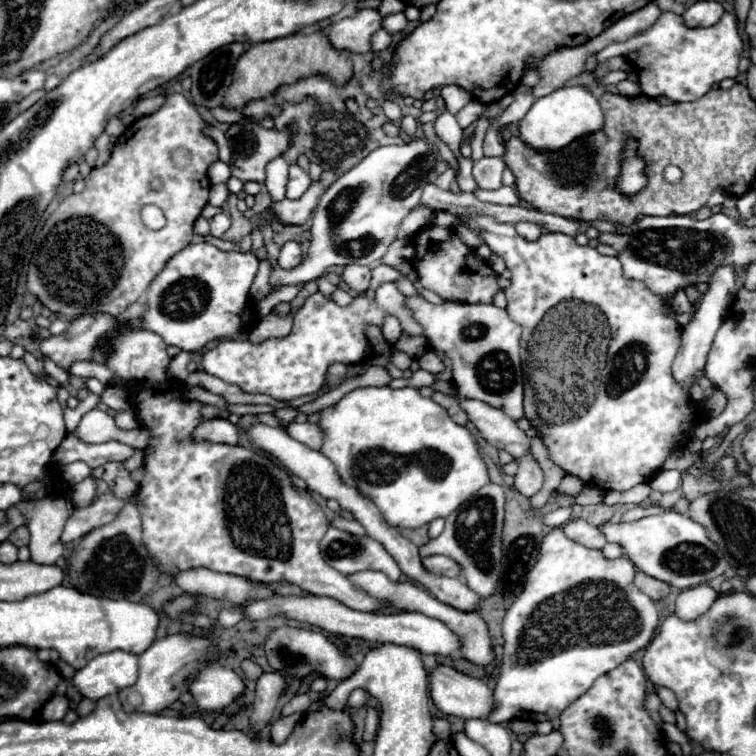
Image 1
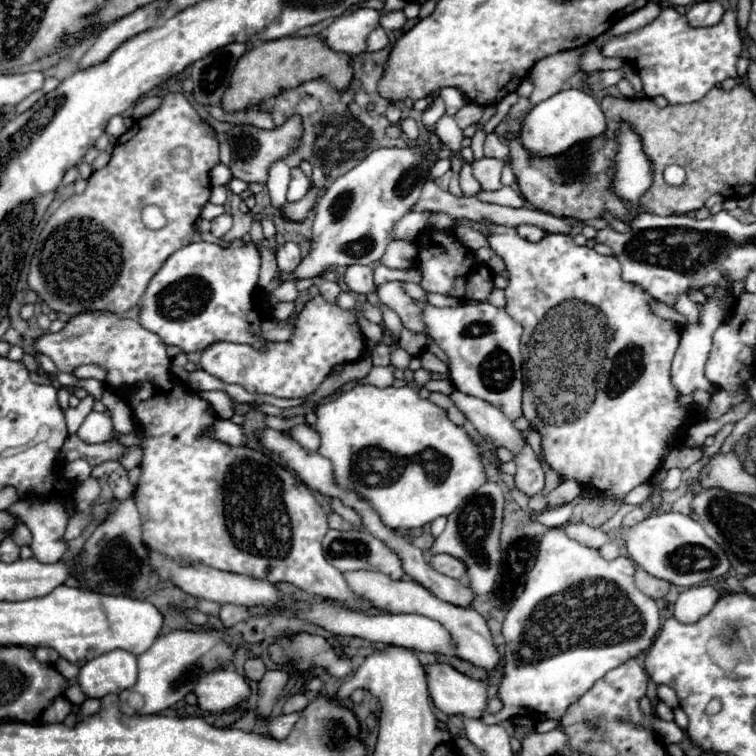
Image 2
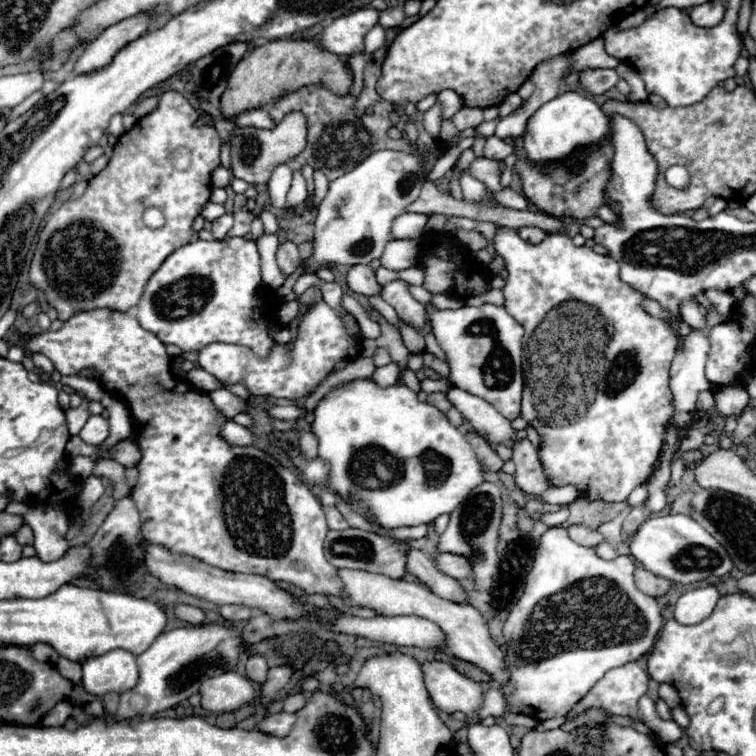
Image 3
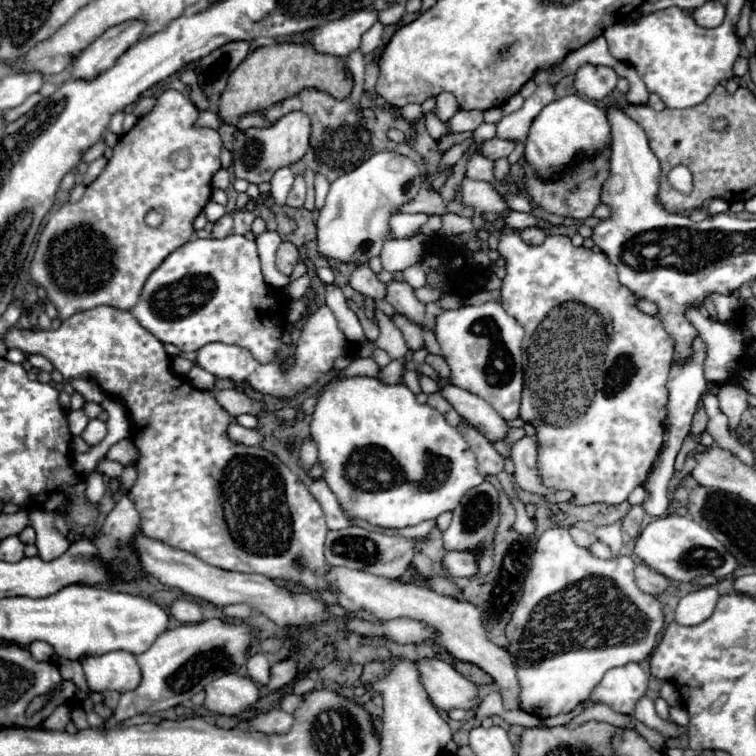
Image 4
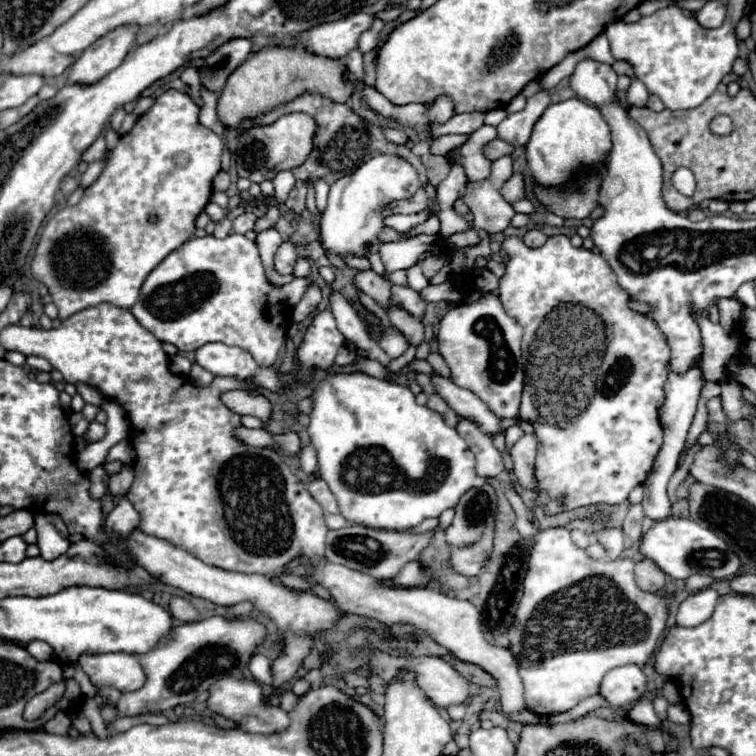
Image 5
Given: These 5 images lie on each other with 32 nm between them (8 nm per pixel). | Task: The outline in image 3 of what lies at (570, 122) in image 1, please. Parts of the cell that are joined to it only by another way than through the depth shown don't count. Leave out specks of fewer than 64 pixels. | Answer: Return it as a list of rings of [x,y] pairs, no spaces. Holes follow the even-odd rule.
[[[566,92],[548,104],[540,106],[536,116],[528,120],[528,128],[524,134],[524,152],[528,162],[536,166],[546,166],[554,162],[566,160],[576,148],[592,146],[610,138],[610,120],[602,112],[602,108],[588,96],[578,92]]]

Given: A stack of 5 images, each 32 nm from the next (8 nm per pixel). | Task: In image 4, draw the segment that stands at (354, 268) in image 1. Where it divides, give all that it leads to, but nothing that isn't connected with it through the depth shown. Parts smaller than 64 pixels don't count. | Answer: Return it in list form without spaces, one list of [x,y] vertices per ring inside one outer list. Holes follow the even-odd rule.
[[[358,266],[352,276],[350,276],[350,286],[364,294],[364,296],[370,296],[370,298],[380,298],[384,300],[386,298],[386,288],[388,284],[384,284],[378,274],[374,274],[368,266]]]

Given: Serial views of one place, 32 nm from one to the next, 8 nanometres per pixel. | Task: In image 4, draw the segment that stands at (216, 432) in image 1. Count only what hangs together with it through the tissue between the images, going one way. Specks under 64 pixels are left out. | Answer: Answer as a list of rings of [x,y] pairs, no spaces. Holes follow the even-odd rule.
[[[230,424],[228,428],[228,436],[234,440],[234,442],[240,442],[240,444],[246,444],[246,446],[260,446],[264,442],[264,434],[258,432],[258,430],[248,430],[240,424]]]

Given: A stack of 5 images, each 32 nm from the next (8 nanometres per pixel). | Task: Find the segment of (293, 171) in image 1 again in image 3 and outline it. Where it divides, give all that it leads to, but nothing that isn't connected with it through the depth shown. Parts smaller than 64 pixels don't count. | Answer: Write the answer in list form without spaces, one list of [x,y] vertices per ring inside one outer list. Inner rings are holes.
[[[294,172],[294,180],[292,180],[292,188],[288,192],[288,206],[298,206],[306,200],[306,182],[302,178],[302,172]]]

